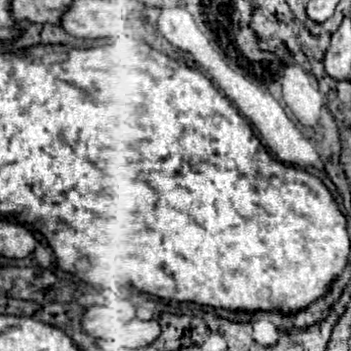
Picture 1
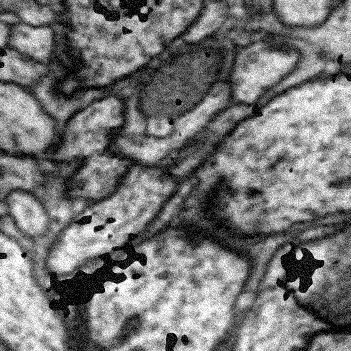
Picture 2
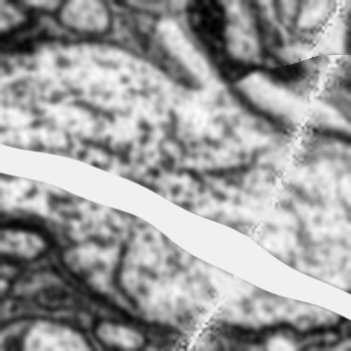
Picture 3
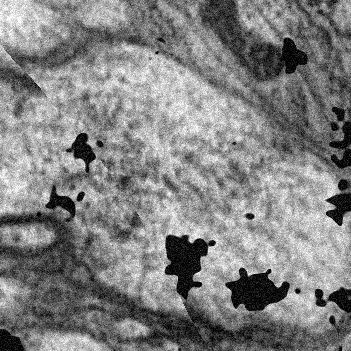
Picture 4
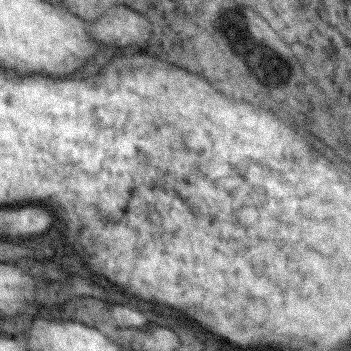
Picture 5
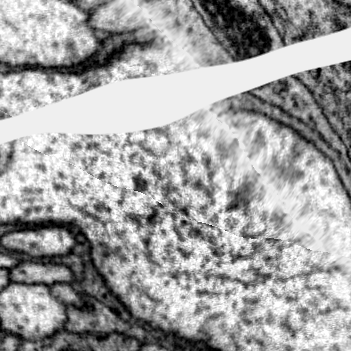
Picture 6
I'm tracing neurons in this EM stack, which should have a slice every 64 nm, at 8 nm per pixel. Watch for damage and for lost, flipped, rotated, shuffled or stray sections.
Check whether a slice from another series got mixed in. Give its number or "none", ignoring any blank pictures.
2

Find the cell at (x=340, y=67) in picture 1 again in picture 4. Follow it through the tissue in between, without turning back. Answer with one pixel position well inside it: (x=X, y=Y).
(x=348, y=3)

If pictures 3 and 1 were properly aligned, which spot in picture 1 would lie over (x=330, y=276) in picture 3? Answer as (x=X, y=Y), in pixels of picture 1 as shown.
(x=307, y=291)

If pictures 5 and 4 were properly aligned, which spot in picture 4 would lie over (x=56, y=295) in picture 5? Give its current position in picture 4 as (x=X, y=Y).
(x=65, y=306)

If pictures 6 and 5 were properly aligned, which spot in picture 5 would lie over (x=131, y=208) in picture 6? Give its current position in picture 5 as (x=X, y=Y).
(x=110, y=178)

